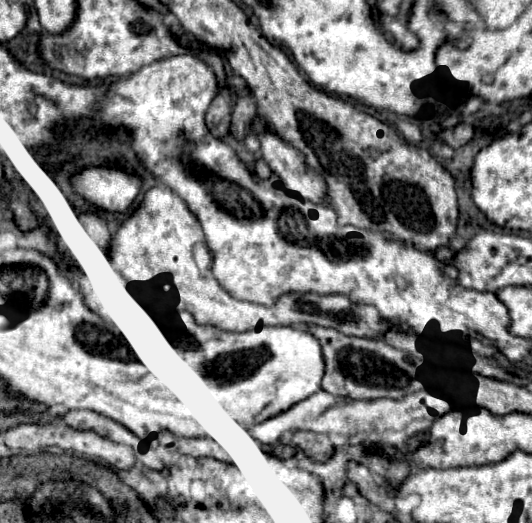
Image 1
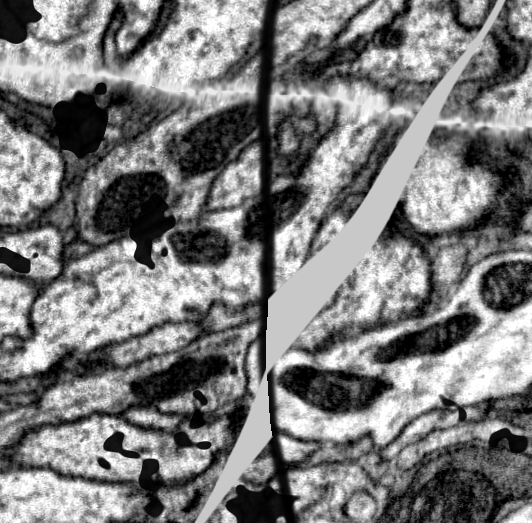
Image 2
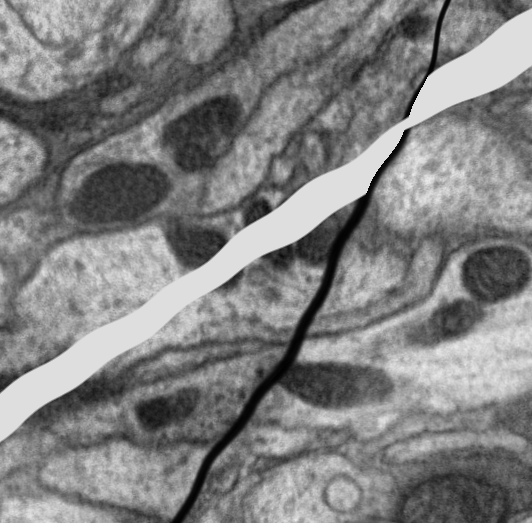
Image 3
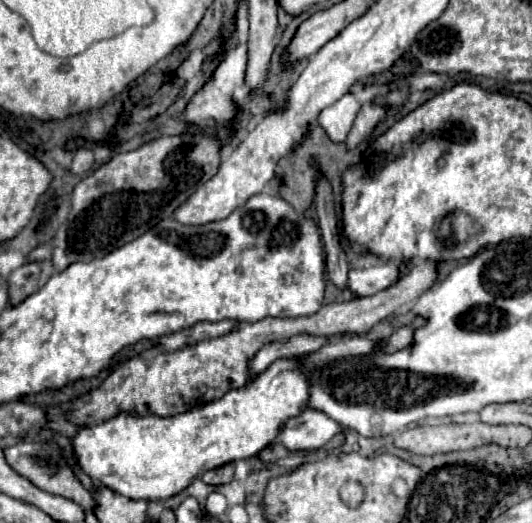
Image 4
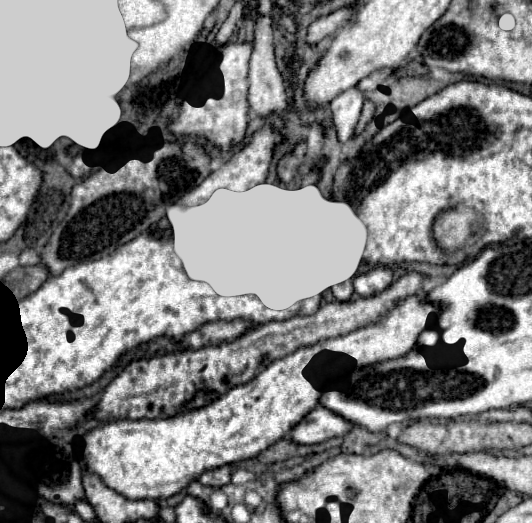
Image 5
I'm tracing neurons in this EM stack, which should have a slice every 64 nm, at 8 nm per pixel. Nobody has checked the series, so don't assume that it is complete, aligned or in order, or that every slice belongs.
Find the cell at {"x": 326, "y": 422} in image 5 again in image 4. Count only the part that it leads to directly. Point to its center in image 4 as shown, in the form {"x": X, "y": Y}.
{"x": 311, "y": 430}

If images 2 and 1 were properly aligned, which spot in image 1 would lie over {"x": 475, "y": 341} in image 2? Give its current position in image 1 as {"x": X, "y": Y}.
{"x": 52, "y": 343}

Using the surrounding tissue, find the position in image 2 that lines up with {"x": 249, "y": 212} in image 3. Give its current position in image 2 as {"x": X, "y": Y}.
{"x": 252, "y": 210}

